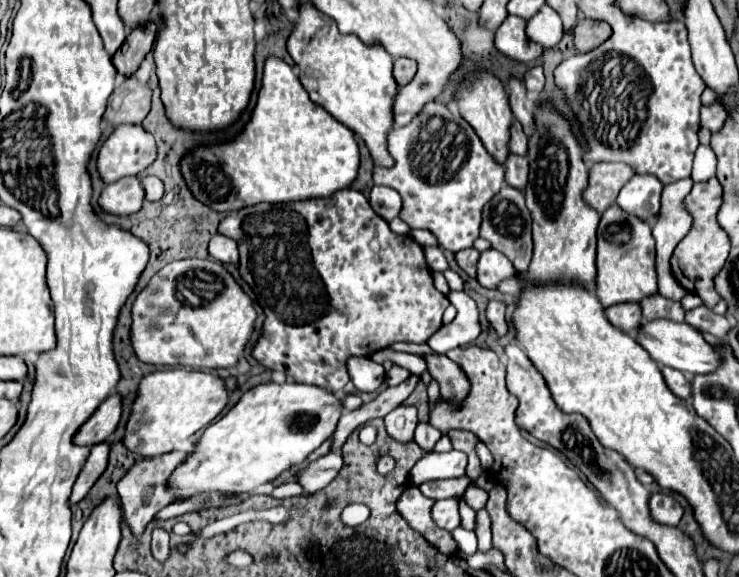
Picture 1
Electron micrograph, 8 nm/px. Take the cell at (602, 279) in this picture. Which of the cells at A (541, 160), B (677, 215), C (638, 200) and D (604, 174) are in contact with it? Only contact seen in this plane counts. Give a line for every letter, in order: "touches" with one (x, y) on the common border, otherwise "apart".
A: touches (596, 251)
B: touches (654, 257)
C: touches (632, 213)
D: touches (608, 207)

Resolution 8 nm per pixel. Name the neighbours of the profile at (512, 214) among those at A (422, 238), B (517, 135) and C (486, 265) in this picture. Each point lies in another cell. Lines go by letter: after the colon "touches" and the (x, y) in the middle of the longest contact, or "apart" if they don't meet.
A: apart
B: apart
C: touches (507, 258)

